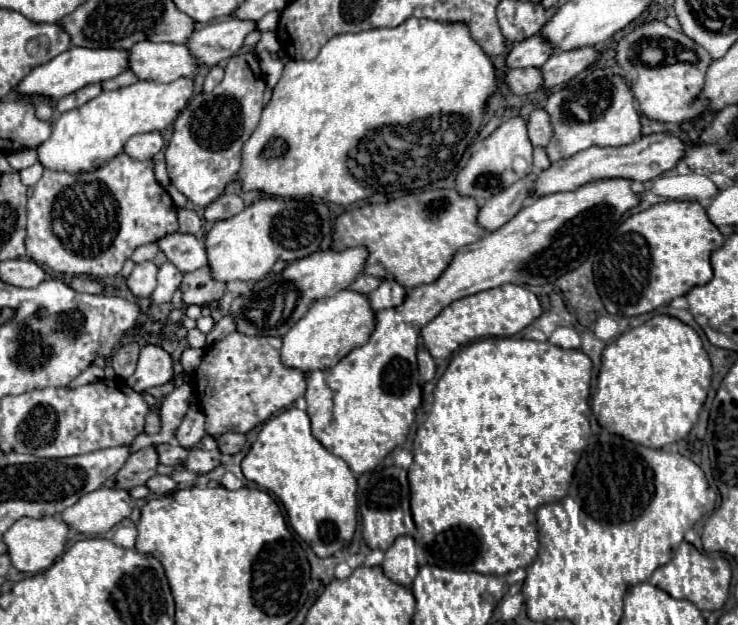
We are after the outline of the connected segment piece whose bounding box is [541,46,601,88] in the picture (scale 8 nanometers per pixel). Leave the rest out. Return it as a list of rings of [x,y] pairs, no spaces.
[[[595,46],[575,48],[575,50],[557,50],[543,66],[541,72],[545,76],[545,88],[559,86],[563,82],[569,82],[573,76],[583,72],[587,66],[597,62],[601,58],[601,52]]]

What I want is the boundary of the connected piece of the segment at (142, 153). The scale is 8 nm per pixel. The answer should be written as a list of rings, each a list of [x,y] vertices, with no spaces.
[[[147,132],[137,134],[125,144],[125,152],[135,160],[147,160],[153,158],[163,148],[163,136],[161,132]]]

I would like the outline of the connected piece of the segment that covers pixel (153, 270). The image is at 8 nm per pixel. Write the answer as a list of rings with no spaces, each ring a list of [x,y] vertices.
[[[141,262],[127,278],[127,286],[137,298],[147,298],[157,286],[157,266],[153,262]]]

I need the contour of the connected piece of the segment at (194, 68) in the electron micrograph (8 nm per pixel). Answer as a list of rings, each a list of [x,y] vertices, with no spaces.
[[[137,42],[131,48],[129,66],[139,80],[173,82],[177,78],[195,78],[199,74],[199,64],[187,46],[181,44],[155,44]]]

